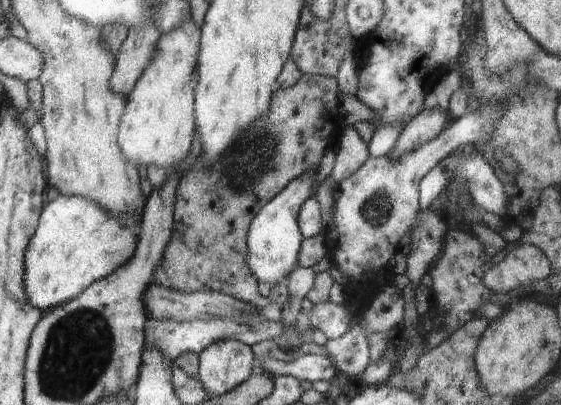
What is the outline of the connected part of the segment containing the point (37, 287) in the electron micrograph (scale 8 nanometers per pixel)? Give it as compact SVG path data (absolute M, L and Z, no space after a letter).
M59 195L53 202L46 202L38 226L24 255L24 292L30 306L41 314L78 298L91 283L102 280L128 262L136 252L140 216L111 217L93 202L80 197Z

